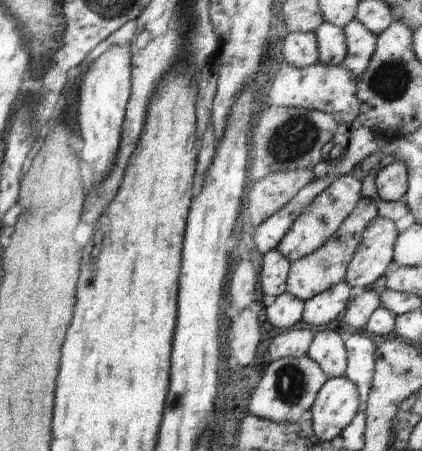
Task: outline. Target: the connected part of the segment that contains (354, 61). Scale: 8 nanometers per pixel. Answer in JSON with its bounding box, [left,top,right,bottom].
[341,20,377,78]

